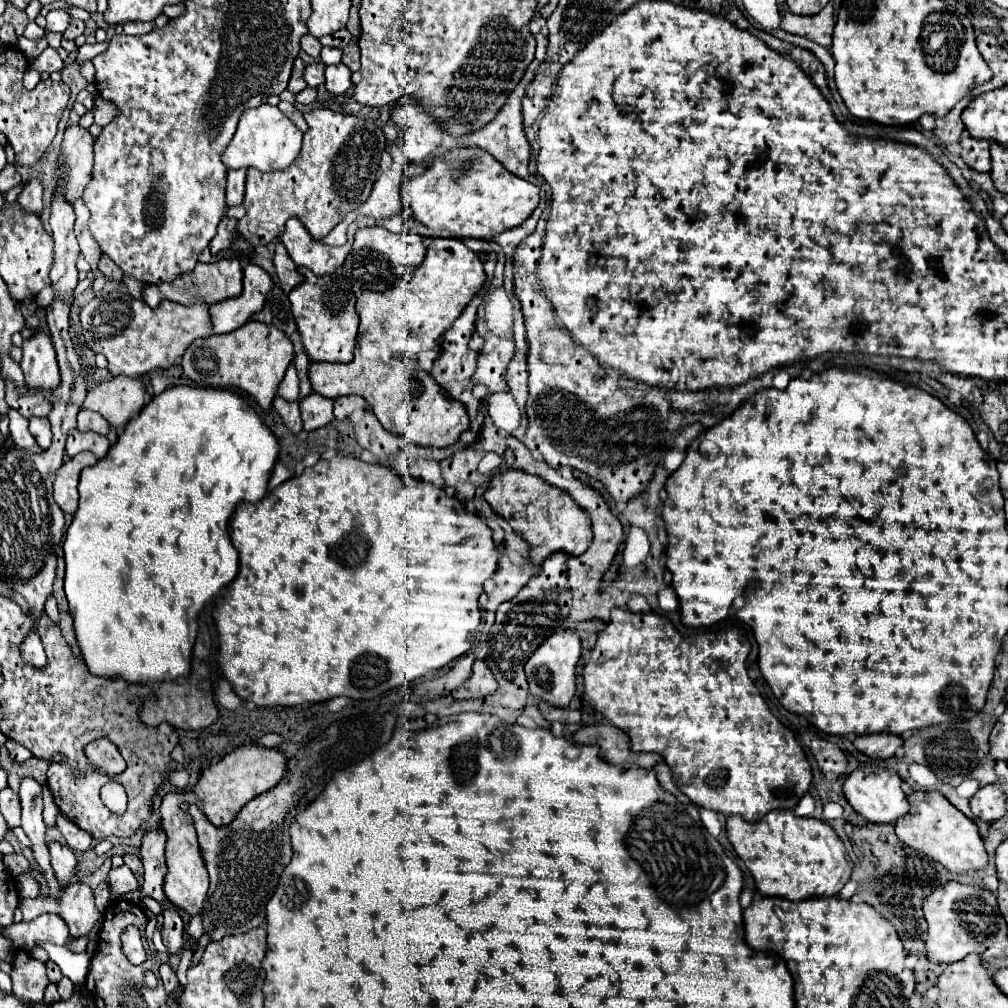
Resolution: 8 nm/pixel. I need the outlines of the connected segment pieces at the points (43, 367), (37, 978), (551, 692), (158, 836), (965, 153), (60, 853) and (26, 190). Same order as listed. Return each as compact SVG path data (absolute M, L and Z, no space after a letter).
M37 332L33 338L23 340L23 360L21 368L25 372L27 388L31 390L55 390L59 386L59 366L55 358L55 348L45 332Z
M17 950L15 954L11 980L13 980L13 994L21 1002L43 1000L43 992L49 984L49 978L45 974L45 964L33 960L33 956L23 950Z
M559 630L551 634L527 660L525 674L529 680L531 696L549 702L555 708L567 708L575 696L575 666L581 656L581 640L571 630Z
M163 830L145 834L143 844L141 844L141 862L145 866L143 888L139 891L124 894L125 900L138 904L141 896L151 896L161 906L171 906L171 902L167 902L167 898L163 894L163 878L167 874L165 842L167 842L167 836L165 836Z
M963 130L961 134L961 158L967 166L985 172L989 170L989 142L987 140L977 140L971 138L967 134L967 130Z
M51 842L49 852L51 852L51 866L55 870L55 876L57 876L59 884L63 888L67 888L67 884L71 884L71 878L75 876L77 858L75 858L71 848L67 848L67 846L59 844L59 842Z
M31 180L31 182L27 182L27 184L23 186L21 194L17 196L17 202L19 202L19 206L23 206L23 210L41 214L41 210L43 210L41 194L43 194L41 182L39 182L39 180Z

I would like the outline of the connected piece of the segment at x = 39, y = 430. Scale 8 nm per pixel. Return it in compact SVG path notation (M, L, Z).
M43 416L43 418L31 418L31 420L29 420L29 430L31 430L31 434L33 434L35 440L37 440L37 444L39 444L43 450L47 450L47 448L51 446L53 434L51 434L51 424L47 422L47 416Z

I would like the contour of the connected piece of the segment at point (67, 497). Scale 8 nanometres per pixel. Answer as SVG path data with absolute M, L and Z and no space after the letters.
M77 454L73 456L69 462L65 462L59 470L57 470L57 478L55 478L55 502L59 504L59 508L63 512L73 514L77 510L77 482L79 482L79 474L83 468L93 466L97 462L95 454Z

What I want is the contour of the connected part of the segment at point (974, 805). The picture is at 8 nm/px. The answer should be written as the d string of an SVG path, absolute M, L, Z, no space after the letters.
M987 784L977 790L969 806L977 818L995 822L1007 814L1007 796L995 784Z

